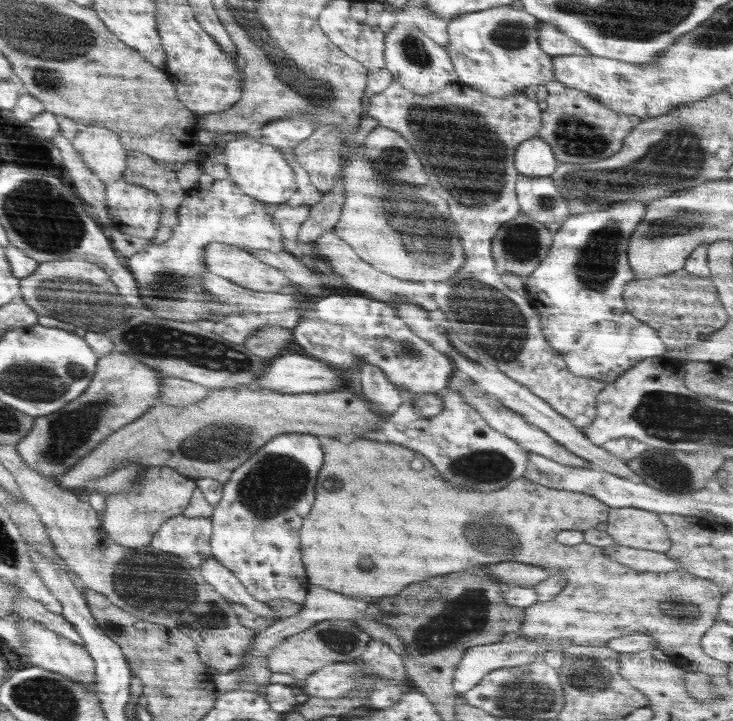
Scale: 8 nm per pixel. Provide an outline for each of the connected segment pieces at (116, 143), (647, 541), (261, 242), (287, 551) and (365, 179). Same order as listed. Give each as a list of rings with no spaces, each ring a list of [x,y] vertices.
[[[102,125],[79,130],[71,140],[82,163],[104,184],[123,178],[128,153],[120,139],[111,130],[98,130]]]
[[[610,507],[606,532],[614,542],[654,552],[665,553],[672,544],[659,514],[640,508]]]
[[[230,178],[226,180],[216,180],[213,186],[208,189],[193,189],[186,193],[184,201],[178,208],[178,225],[172,228],[172,238],[164,244],[150,245],[148,250],[134,253],[130,258],[132,272],[138,278],[138,290],[142,296],[142,302],[146,308],[152,308],[154,316],[166,316],[166,319],[176,319],[177,321],[186,321],[190,323],[200,322],[196,316],[206,316],[210,314],[208,308],[204,310],[206,304],[202,304],[202,298],[212,298],[209,292],[206,292],[199,283],[202,273],[208,273],[203,261],[203,248],[208,244],[224,243],[232,244],[240,248],[254,248],[254,250],[270,250],[278,253],[281,250],[287,250],[288,244],[282,236],[278,224],[274,223],[270,216],[266,204],[256,201],[242,193],[242,190]]]
[[[288,433],[279,434],[276,438],[268,440],[264,446],[261,446],[246,462],[232,471],[231,477],[223,483],[224,489],[222,493],[222,500],[214,506],[213,513],[210,518],[213,526],[213,533],[211,536],[211,555],[221,562],[228,570],[231,570],[236,578],[246,587],[248,594],[251,594],[256,600],[267,603],[269,600],[285,599],[302,605],[305,601],[309,589],[309,580],[307,579],[306,572],[304,572],[304,564],[300,562],[300,526],[304,522],[304,518],[308,516],[312,502],[314,502],[314,488],[316,488],[316,476],[322,468],[324,462],[324,454],[322,454],[322,440],[313,434],[298,434]]]
[[[356,150],[348,156],[342,182],[346,202],[332,234],[348,242],[362,260],[394,278],[416,282],[448,280],[460,270],[464,249],[444,198],[436,198],[428,188],[414,188],[378,174],[374,178],[370,164]]]

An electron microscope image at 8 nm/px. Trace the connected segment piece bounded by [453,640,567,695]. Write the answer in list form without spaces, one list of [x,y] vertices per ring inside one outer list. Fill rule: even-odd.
[[[514,640],[514,642],[496,642],[466,649],[454,671],[453,689],[458,695],[461,695],[463,692],[479,685],[484,679],[484,676],[492,670],[496,671],[502,670],[506,667],[530,665],[532,657],[542,656],[547,651],[562,651],[564,648],[567,648],[567,646],[558,646],[556,643],[544,643],[542,641],[524,642],[522,640]]]

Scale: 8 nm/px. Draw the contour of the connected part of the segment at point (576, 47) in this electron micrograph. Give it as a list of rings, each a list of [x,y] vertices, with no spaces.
[[[542,21],[539,24],[539,45],[551,57],[572,54],[574,56],[591,55],[581,44],[578,44],[557,26]]]

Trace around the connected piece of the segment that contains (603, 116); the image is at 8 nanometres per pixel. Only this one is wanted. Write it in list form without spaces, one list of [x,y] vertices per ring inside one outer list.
[[[555,83],[545,87],[548,91],[547,106],[541,112],[538,137],[552,147],[554,158],[559,163],[583,165],[612,157],[622,148],[628,133],[642,121],[638,115],[622,114],[608,108],[588,93],[559,87]]]

